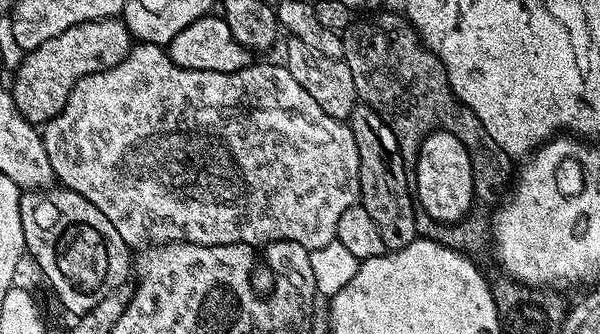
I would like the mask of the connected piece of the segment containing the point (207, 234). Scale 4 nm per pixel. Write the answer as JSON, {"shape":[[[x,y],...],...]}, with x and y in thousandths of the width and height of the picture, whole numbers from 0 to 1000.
{"shape":[[[230,126],[217,141],[212,171],[198,183],[198,195],[132,240],[125,266],[118,266],[102,335],[73,371],[72,413],[90,527],[98,548],[102,536],[103,563],[132,578],[152,602],[152,614],[158,614],[158,626],[165,626],[165,638],[172,638],[172,650],[178,650],[178,662],[198,686],[198,710],[205,710],[205,722],[222,746],[228,746],[233,728],[330,728],[340,740],[408,728],[428,746],[467,716],[492,722],[515,754],[537,743],[560,719],[565,650],[572,650],[577,626],[597,617],[602,593],[598,446],[592,434],[592,410],[580,365],[545,350],[545,338],[525,314],[525,290],[518,290],[518,278],[512,278],[512,266],[505,266],[467,186],[427,189],[392,219],[305,207],[285,183],[280,150],[270,132]]]}

